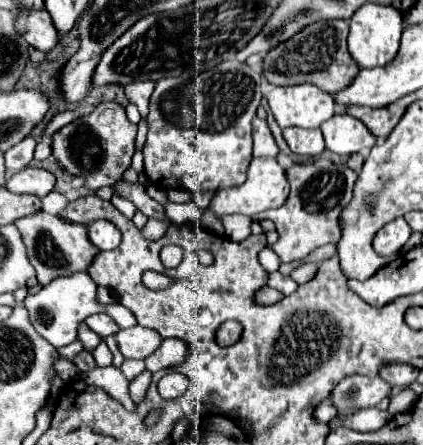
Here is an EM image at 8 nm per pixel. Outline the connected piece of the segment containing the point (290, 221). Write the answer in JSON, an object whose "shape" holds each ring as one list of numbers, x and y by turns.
{"shape":[[315,162,315,164,293,164,285,170,287,180,291,184,291,194,287,202,269,212,261,212,261,216,253,216,255,222,269,218,275,222,279,240,274,244,268,244,281,262,301,260,309,252,313,252,317,246,327,242,339,242,341,238,341,226,339,226,339,214,343,206,351,200,351,188,357,180,357,172,353,172,347,166,331,164,331,162]]}

